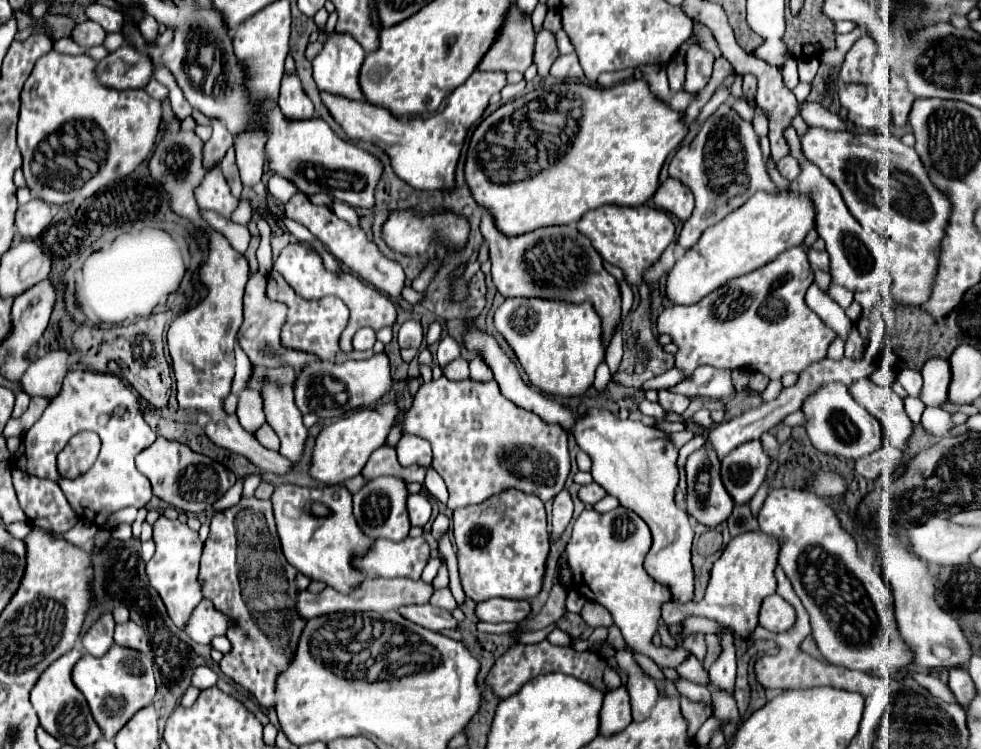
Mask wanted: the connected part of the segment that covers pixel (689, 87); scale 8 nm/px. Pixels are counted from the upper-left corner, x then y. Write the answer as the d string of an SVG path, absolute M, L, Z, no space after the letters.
M698 45L688 47L688 53L686 53L688 71L686 71L686 83L684 83L686 93L694 95L706 87L712 75L712 63L714 63L714 55L710 51Z

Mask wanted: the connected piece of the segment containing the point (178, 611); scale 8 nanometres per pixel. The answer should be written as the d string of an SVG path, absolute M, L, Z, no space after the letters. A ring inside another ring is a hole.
M160 515L160 519L154 523L152 539L156 543L156 553L146 565L148 581L162 597L174 625L180 625L180 629L182 629L186 625L190 613L194 611L194 607L204 599L202 583L198 579L202 541L198 539L198 533L192 531L186 523L180 523L178 519L170 521L164 515Z

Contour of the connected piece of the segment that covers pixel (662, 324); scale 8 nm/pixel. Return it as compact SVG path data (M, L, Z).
M792 247L768 265L750 271L742 277L730 279L694 305L676 305L664 309L664 313L658 317L658 331L668 333L672 341L680 347L680 351L676 353L676 367L684 369L686 375L692 375L692 371L700 365L730 371L750 369L764 373L770 379L782 379L784 373L802 373L808 365L822 361L828 353L828 345L836 339L836 333L826 327L824 321L804 301L806 289L812 281L814 273L804 249Z

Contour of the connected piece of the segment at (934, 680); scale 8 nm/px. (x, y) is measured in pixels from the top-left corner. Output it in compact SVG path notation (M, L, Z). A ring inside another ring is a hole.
M912 673L912 677L924 687L928 689L934 697L940 697L942 701L952 701L952 703L958 703L956 697L952 697L952 691L948 689L948 685L944 685L938 675L934 673Z

